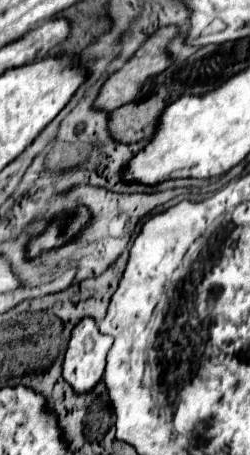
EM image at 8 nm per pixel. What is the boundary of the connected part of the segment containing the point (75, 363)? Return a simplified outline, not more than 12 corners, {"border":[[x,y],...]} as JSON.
{"border":[[93,318],[75,324],[63,378],[75,392],[99,382],[111,336]]}

